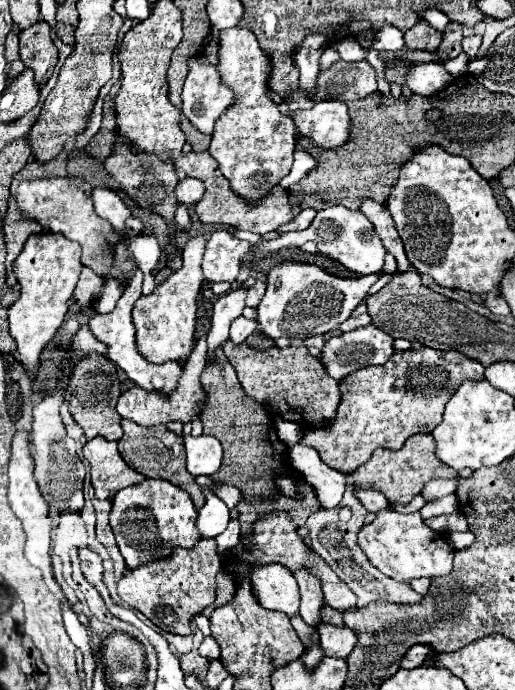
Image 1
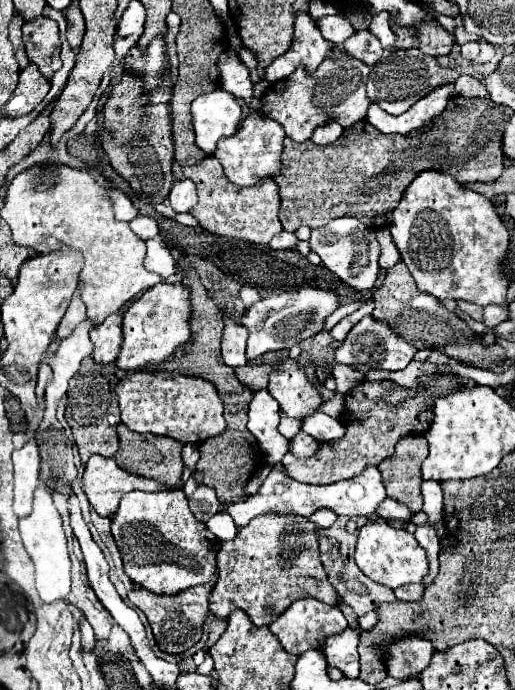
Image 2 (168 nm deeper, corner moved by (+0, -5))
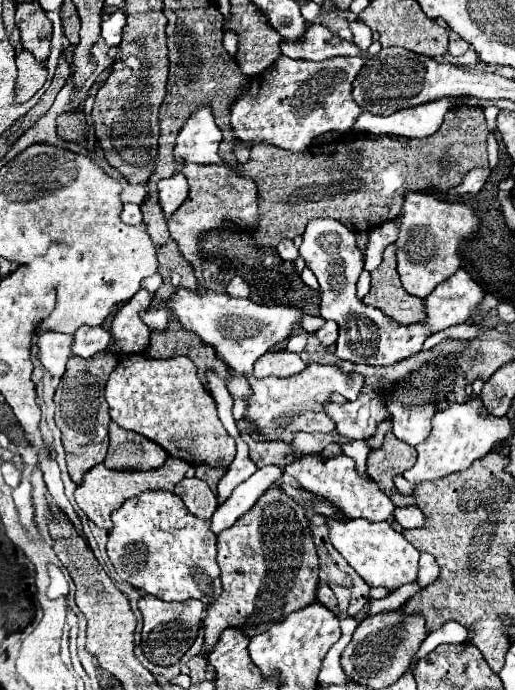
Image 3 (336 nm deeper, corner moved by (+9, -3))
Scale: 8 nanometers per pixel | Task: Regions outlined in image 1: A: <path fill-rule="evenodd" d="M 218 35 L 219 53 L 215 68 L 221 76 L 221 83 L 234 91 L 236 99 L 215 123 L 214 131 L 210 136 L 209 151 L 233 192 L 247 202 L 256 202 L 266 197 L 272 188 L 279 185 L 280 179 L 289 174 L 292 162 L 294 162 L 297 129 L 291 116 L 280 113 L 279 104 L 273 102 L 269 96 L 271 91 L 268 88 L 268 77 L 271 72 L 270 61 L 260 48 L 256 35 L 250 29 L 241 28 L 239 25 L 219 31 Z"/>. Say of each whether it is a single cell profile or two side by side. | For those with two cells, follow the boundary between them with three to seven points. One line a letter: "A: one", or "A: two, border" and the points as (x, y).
A: one

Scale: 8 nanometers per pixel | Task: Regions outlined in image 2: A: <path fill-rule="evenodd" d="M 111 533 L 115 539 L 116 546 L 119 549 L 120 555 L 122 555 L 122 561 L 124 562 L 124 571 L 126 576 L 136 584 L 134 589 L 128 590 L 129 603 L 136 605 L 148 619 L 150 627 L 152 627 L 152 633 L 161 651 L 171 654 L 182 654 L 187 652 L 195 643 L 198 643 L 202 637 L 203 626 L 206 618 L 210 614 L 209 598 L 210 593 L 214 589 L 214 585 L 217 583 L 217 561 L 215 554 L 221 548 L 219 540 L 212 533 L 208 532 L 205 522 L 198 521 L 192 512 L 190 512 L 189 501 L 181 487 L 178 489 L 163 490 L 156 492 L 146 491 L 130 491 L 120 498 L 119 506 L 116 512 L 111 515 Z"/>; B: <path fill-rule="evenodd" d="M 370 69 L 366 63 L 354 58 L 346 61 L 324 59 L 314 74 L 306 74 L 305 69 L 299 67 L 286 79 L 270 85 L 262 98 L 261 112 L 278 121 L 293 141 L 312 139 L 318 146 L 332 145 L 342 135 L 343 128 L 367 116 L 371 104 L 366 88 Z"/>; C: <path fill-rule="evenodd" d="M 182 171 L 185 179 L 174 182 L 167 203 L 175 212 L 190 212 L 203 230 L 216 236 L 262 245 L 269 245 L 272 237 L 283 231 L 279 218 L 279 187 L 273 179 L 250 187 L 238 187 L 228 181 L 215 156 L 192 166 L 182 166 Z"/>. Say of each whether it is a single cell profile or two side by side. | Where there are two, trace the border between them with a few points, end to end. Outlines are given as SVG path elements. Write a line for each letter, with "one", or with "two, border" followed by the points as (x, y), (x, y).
A: two, border (216, 571), (205, 582), (189, 586), (174, 593), (153, 592), (141, 585), (136, 585)
B: two, border (343, 127), (333, 119), (326, 120), (312, 130), (311, 138)
C: two, border (185, 178), (188, 178), (195, 185), (197, 195), (197, 202), (188, 211)

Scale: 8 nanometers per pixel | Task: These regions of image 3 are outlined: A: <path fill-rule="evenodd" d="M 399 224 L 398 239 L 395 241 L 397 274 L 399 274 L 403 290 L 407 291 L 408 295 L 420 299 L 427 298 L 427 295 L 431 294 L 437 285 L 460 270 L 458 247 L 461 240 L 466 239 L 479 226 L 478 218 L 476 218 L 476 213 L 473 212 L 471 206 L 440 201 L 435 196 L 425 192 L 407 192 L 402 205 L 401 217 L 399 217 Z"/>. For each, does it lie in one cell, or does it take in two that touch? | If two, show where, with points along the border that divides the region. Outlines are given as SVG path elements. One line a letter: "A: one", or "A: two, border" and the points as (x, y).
A: one

